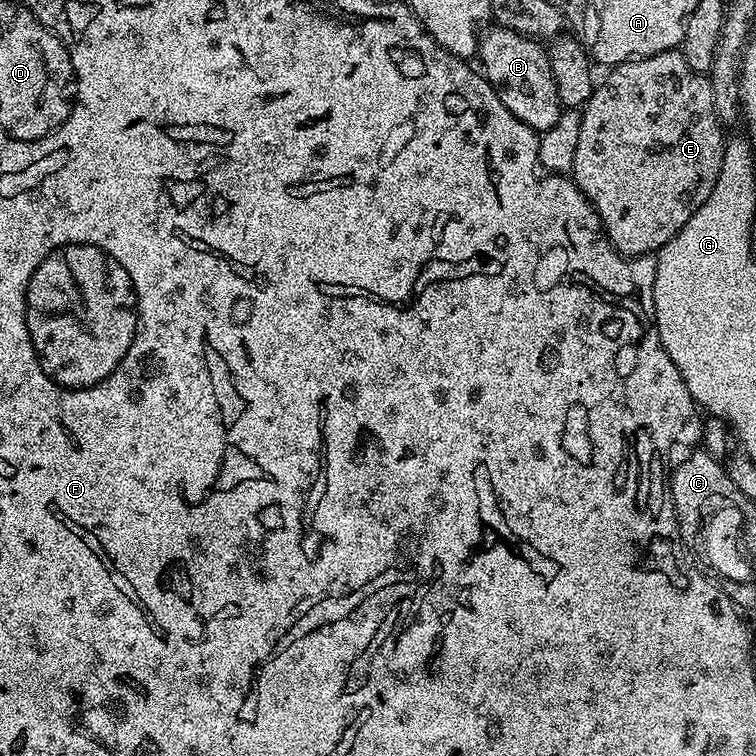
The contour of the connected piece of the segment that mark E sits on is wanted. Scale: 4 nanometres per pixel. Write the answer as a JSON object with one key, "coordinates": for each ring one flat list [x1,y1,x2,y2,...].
{"coordinates":[[679,50,659,52,653,56,643,56,641,60,627,60,624,64,615,65,612,72,604,81,597,83,592,89,592,96,582,108,582,131,578,137,578,150,574,150,574,162,570,173,575,180,577,188,584,193,584,197,594,206,596,213,600,215,602,231,608,241,616,247,621,256,646,256,659,252,661,246,670,242,686,222,706,202,710,190,714,190,714,182,720,173,722,166,722,154,726,143,726,135,720,127,722,121,716,115,714,91,711,89,709,77,702,72,690,70,690,62,686,62,684,53]]}

